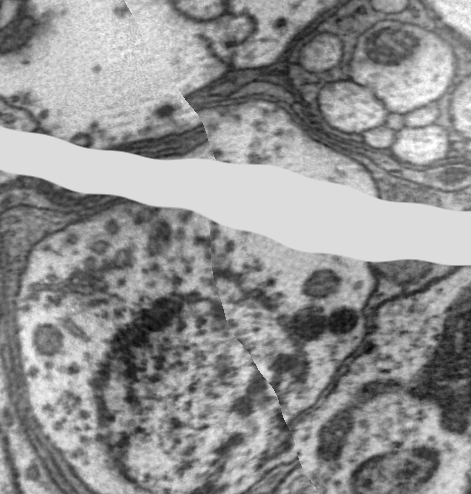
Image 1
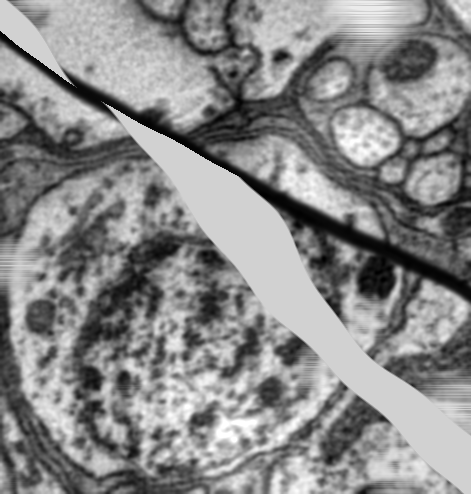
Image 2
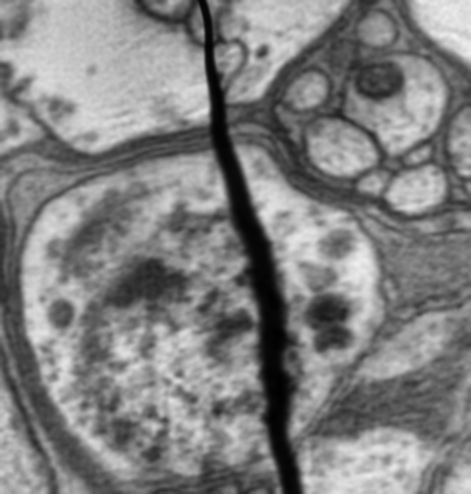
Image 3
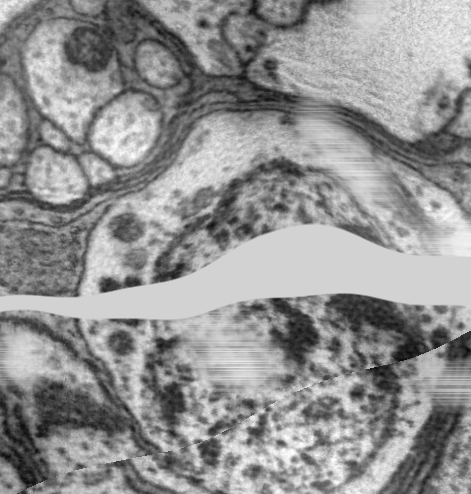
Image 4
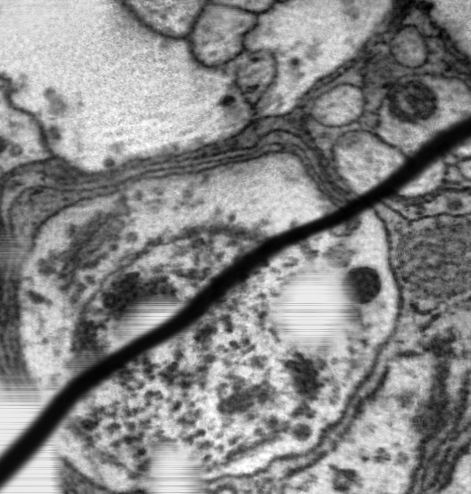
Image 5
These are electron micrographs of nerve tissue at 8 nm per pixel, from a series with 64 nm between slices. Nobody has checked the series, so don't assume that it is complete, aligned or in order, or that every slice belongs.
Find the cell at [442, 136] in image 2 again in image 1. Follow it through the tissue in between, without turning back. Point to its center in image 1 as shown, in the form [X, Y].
[423, 118]

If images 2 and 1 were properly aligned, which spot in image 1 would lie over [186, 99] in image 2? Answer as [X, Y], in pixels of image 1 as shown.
[176, 68]

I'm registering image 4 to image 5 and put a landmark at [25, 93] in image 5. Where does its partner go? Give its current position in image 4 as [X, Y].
[466, 68]

